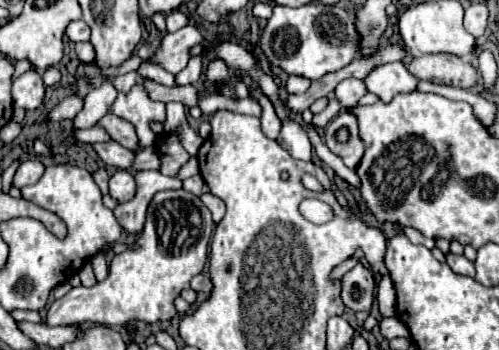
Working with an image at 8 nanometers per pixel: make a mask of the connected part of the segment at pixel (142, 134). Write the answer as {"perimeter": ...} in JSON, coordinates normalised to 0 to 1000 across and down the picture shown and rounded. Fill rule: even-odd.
{"perimeter":[[[273,240],[257,269],[240,263],[216,320],[269,354],[285,423],[309,414],[311,380],[299,377],[301,346],[321,354],[333,349],[333,297],[297,280],[297,263],[285,240]]]}

